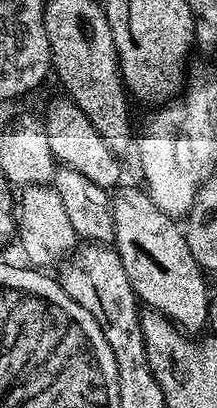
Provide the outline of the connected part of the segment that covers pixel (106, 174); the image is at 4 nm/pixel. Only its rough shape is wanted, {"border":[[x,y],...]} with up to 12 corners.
{"border":[[73,100],[43,114],[58,164],[95,185],[122,182],[113,155]]}

